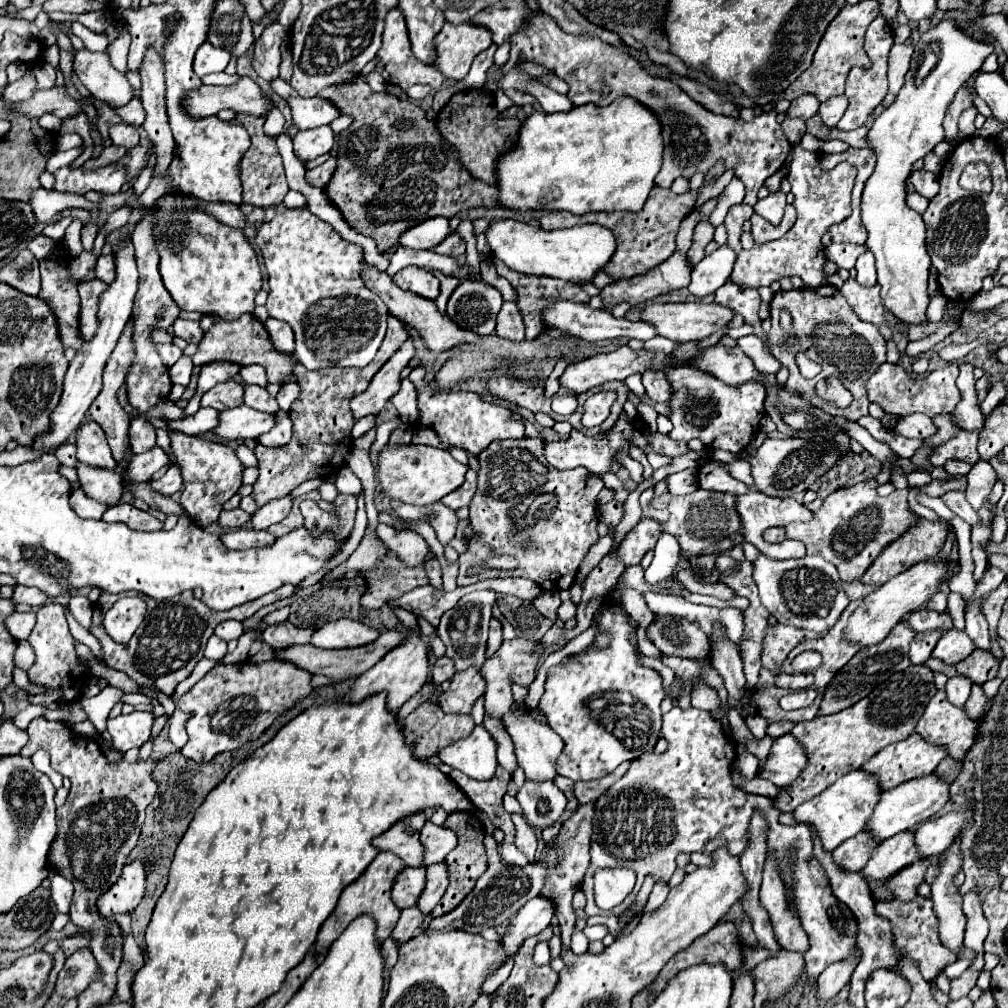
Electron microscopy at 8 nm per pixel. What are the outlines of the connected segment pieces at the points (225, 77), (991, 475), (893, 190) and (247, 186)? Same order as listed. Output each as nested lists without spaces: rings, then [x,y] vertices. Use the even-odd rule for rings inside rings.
[[[221,72],[221,74],[209,74],[209,76],[203,76],[201,80],[203,80],[203,84],[221,84],[221,86],[227,86],[227,84],[233,84],[233,82],[237,82],[241,76],[239,74],[225,74],[225,72]]]
[[[979,460],[977,464],[973,464],[971,472],[967,474],[967,500],[969,504],[979,510],[985,506],[985,500],[991,496],[993,484],[997,480],[997,472],[993,470],[993,466],[985,460]]]
[[[941,22],[937,26],[933,26],[931,30],[927,30],[921,36],[921,42],[915,46],[915,54],[911,60],[911,68],[905,76],[905,86],[901,88],[899,96],[895,98],[895,102],[885,108],[881,112],[881,116],[875,120],[875,124],[869,128],[867,132],[867,144],[873,148],[873,152],[877,154],[877,166],[871,174],[871,178],[865,184],[863,190],[863,200],[861,200],[861,220],[863,226],[869,232],[867,238],[867,248],[875,254],[877,260],[877,284],[881,286],[881,298],[883,304],[889,312],[893,312],[899,320],[907,322],[907,324],[921,324],[925,322],[925,310],[929,304],[929,296],[927,296],[927,276],[929,276],[929,254],[925,250],[925,224],[919,212],[911,210],[907,206],[907,180],[911,174],[911,166],[923,158],[925,154],[929,154],[937,142],[943,140],[943,118],[945,112],[949,108],[949,104],[955,98],[955,92],[971,78],[971,74],[975,70],[981,68],[983,60],[993,52],[993,46],[989,44],[981,44],[977,40],[967,38],[957,26],[955,22]],[[925,50],[935,50],[935,54],[939,56],[939,62],[933,66],[933,70],[919,82],[917,80],[917,68],[923,60],[923,52]]]
[[[237,114],[235,116],[237,122],[245,124],[251,136],[251,148],[243,154],[241,160],[241,180],[243,180],[243,202],[259,206],[259,208],[271,208],[283,202],[283,196],[287,194],[289,186],[285,180],[285,168],[283,168],[283,160],[281,154],[275,146],[275,138],[269,138],[263,132],[263,122],[257,116],[249,116],[249,114]]]

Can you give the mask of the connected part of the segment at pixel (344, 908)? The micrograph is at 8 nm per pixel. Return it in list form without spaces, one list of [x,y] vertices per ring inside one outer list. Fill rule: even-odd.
[[[379,852],[379,856],[367,866],[367,870],[353,882],[349,884],[343,892],[341,892],[341,900],[337,902],[337,908],[331,912],[329,920],[325,920],[325,924],[319,930],[317,942],[315,942],[315,952],[319,956],[319,960],[323,958],[323,954],[327,952],[327,948],[333,944],[333,940],[343,932],[343,928],[357,918],[359,914],[373,914],[377,920],[377,938],[383,942],[391,930],[395,928],[397,920],[399,920],[399,908],[393,904],[391,898],[391,888],[393,888],[393,878],[399,876],[399,872],[405,870],[405,862],[399,856],[393,856],[391,852]]]

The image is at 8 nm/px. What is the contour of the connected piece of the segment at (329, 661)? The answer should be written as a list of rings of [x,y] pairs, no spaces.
[[[385,632],[373,644],[365,644],[365,646],[357,646],[357,648],[347,648],[347,650],[321,650],[321,648],[313,648],[311,644],[307,644],[307,646],[293,646],[293,648],[285,648],[285,652],[273,650],[273,658],[275,660],[289,660],[291,664],[297,664],[297,668],[305,668],[311,674],[323,674],[323,676],[327,676],[327,678],[337,682],[337,680],[359,676],[359,674],[367,672],[391,648],[401,644],[403,638],[405,638],[403,632]]]

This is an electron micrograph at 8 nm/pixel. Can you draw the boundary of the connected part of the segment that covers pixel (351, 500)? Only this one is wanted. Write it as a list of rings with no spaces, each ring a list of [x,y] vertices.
[[[339,493],[333,501],[335,512],[328,513],[323,511],[315,530],[311,530],[313,536],[319,536],[325,530],[332,531],[337,540],[341,540],[343,545],[351,535],[354,528],[355,516],[357,511],[357,497]]]

